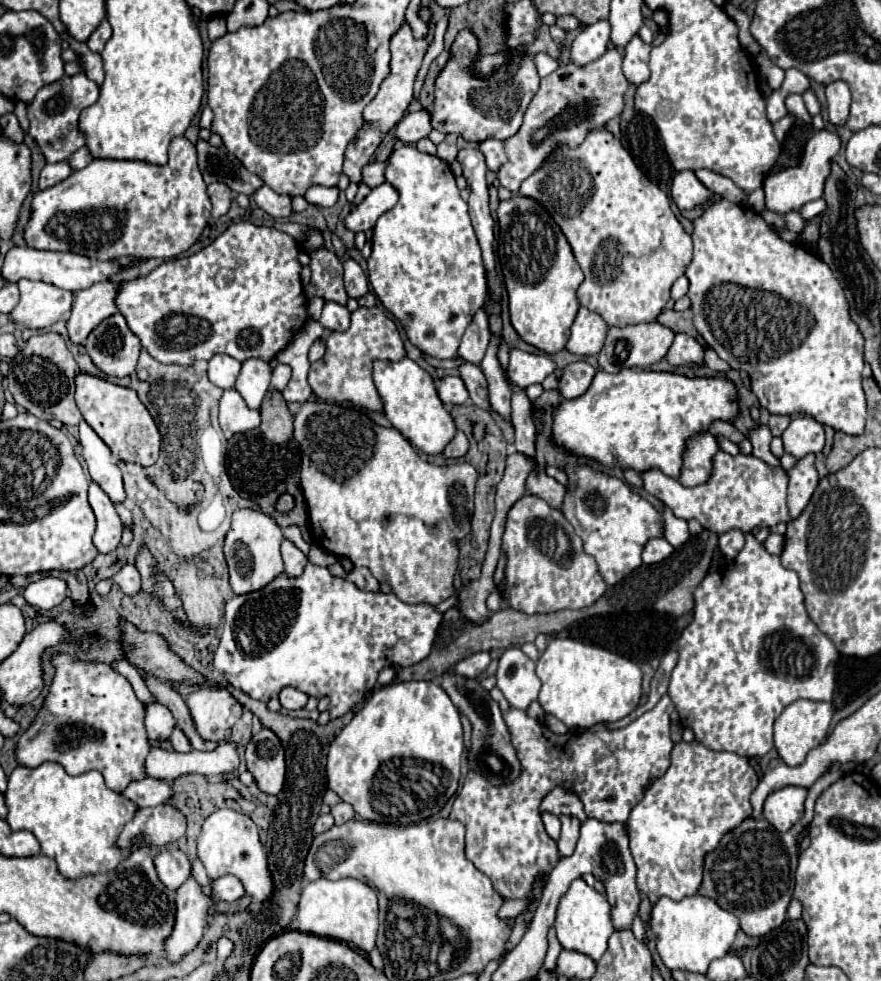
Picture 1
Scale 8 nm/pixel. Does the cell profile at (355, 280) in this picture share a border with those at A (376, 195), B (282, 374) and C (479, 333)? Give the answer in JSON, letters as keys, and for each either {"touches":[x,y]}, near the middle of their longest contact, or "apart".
{"A":"apart","B":"apart","C":"apart"}

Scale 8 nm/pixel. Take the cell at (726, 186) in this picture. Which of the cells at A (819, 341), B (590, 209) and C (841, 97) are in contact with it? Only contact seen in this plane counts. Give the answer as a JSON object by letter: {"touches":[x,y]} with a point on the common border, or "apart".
{"A":{"touches":[729,200]},"B":"apart","C":"apart"}

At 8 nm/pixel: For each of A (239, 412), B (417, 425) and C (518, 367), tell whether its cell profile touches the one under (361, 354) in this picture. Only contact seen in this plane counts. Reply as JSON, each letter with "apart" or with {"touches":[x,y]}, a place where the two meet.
{"A":"apart","B":{"touches":[375,383]},"C":"apart"}

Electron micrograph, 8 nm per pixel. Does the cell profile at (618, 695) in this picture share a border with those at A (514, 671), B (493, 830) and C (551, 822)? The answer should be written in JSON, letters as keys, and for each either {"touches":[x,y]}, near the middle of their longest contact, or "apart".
{"A":{"touches":[539,679]},"B":{"touches":[589,727]},"C":"apart"}

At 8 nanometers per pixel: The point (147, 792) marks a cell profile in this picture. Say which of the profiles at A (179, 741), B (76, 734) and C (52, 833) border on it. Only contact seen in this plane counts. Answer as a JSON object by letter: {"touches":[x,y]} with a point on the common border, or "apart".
{"A":"apart","B":{"touches":[131,781]},"C":{"touches":[130,800]}}

